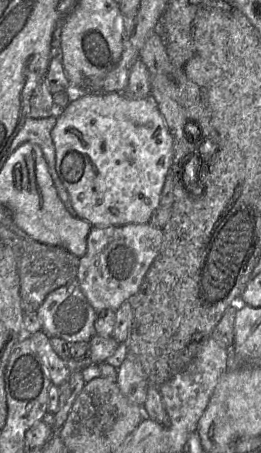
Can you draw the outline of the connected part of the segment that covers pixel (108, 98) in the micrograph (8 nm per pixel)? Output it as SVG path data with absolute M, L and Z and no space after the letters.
M119 92L85 94L71 100L58 112L51 137L56 172L79 218L97 227L149 223L153 211L160 207L162 189L171 171L175 141L153 98L135 99Z

